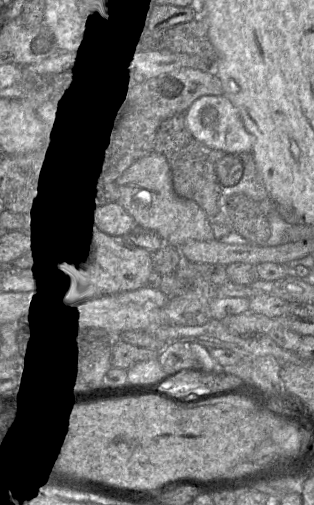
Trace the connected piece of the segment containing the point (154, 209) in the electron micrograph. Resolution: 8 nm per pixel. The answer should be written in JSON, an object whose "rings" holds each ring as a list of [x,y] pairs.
{"rings":[[[152,151],[137,160],[120,182],[119,202],[135,219],[138,226],[157,231],[166,244],[180,247],[187,241],[215,239],[204,210],[193,200],[177,195],[174,190],[169,156]]]}

